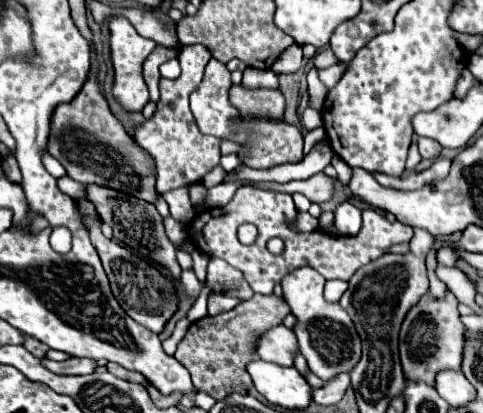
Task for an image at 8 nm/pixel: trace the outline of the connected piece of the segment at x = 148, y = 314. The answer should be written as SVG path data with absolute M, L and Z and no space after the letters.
M77 200L77 206L81 208L81 212L85 212L85 220L89 220L89 234L91 234L91 242L99 252L99 258L103 262L103 268L109 276L111 282L111 290L117 298L117 302L121 304L121 308L141 326L149 328L155 334L161 334L165 324L171 320L171 316L177 312L179 308L179 298L177 298L177 288L175 282L165 276L159 268L151 266L149 260L133 254L129 248L125 248L123 244L119 244L117 240L109 240L103 236L101 228L99 228L99 218L95 212L95 206L89 200Z

